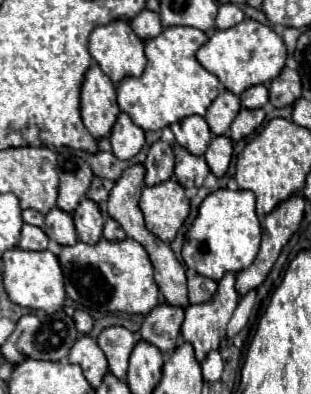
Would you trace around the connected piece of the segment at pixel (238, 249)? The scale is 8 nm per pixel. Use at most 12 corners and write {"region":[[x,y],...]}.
{"region":[[251,191],[205,197],[183,261],[219,281],[249,267],[261,223]]}

